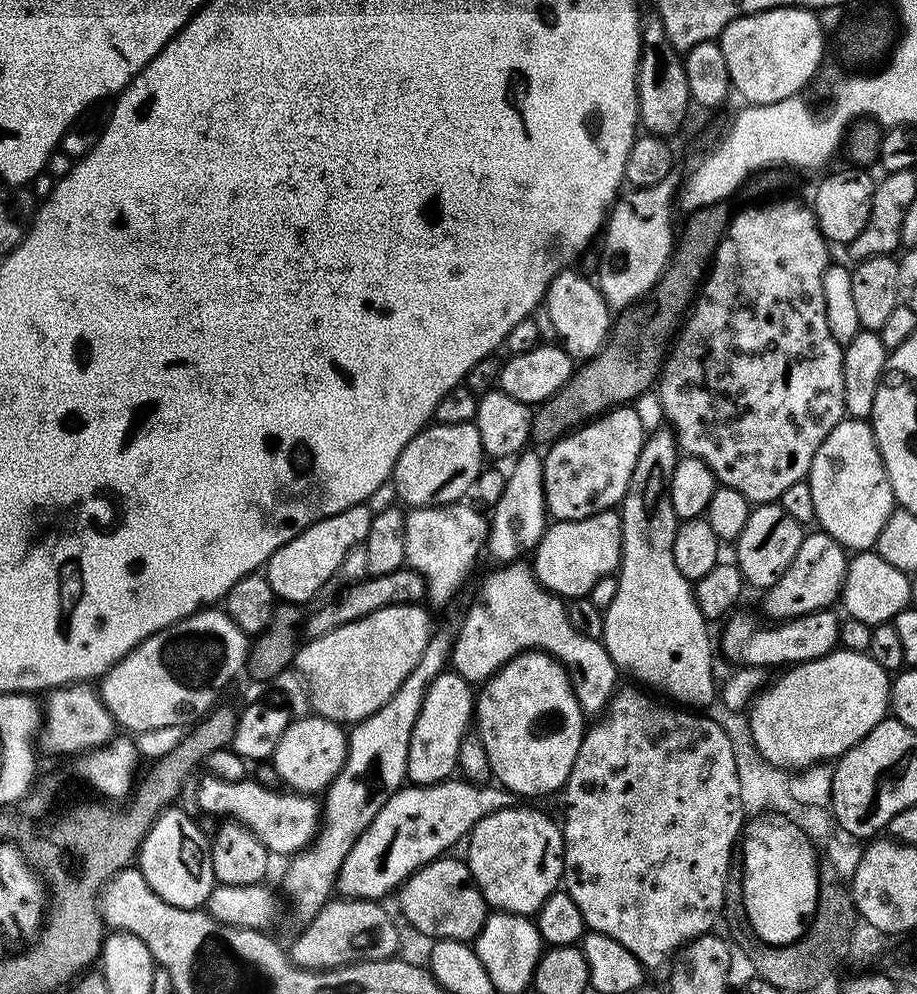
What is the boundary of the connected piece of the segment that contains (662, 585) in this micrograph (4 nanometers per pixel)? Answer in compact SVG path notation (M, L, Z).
M659 426L652 432L647 433L644 438L644 445L638 454L638 462L634 466L634 474L630 478L630 486L626 490L624 499L619 505L618 511L620 513L620 567L616 581L618 582L618 594L614 594L614 602L610 602L610 606L604 612L604 634L602 643L608 649L610 658L616 663L617 669L629 672L632 676L637 676L641 680L641 685L647 686L649 689L657 688L660 692L665 692L669 701L675 702L680 706L687 706L692 710L704 710L712 700L718 696L718 680L712 677L712 644L714 648L714 640L708 637L708 628L710 628L709 621L705 620L704 616L698 610L696 605L696 597L694 595L693 585L682 573L678 570L678 566L674 566L674 534L678 527L678 517L674 506L672 505L672 497L670 489L672 487L672 475L676 469L676 462L678 459L678 445L676 443L676 434L671 427Z

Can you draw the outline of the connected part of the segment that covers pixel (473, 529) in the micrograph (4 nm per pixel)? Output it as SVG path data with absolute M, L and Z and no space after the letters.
M468 502L439 506L416 506L404 518L404 563L424 578L429 605L448 604L468 580L488 538L488 520Z

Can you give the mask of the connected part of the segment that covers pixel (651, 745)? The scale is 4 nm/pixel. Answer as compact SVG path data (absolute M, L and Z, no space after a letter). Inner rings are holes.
M621 687L609 700L606 711L595 721L596 724L587 729L584 741L580 744L576 764L572 767L572 773L566 787L564 796L564 820L562 819L562 831L564 833L564 878L563 891L574 898L578 910L582 910L582 918L585 925L593 932L601 932L617 940L630 954L634 954L645 969L660 968L664 963L677 955L678 950L690 940L697 940L700 936L709 935L712 928L722 920L724 911L723 896L726 886L727 872L734 863L732 847L737 847L741 839L746 815L741 801L741 791L738 788L738 770L735 766L734 750L731 749L730 739L726 731L705 714L697 714L692 710L685 710L671 703L659 704L647 696L647 691L636 688Z

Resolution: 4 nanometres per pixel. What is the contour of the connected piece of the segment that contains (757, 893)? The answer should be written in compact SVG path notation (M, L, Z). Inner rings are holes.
M742 840L742 863L752 864L752 868L744 868L743 880L747 927L756 931L756 940L765 945L794 943L803 935L816 909L817 849L808 840Z

